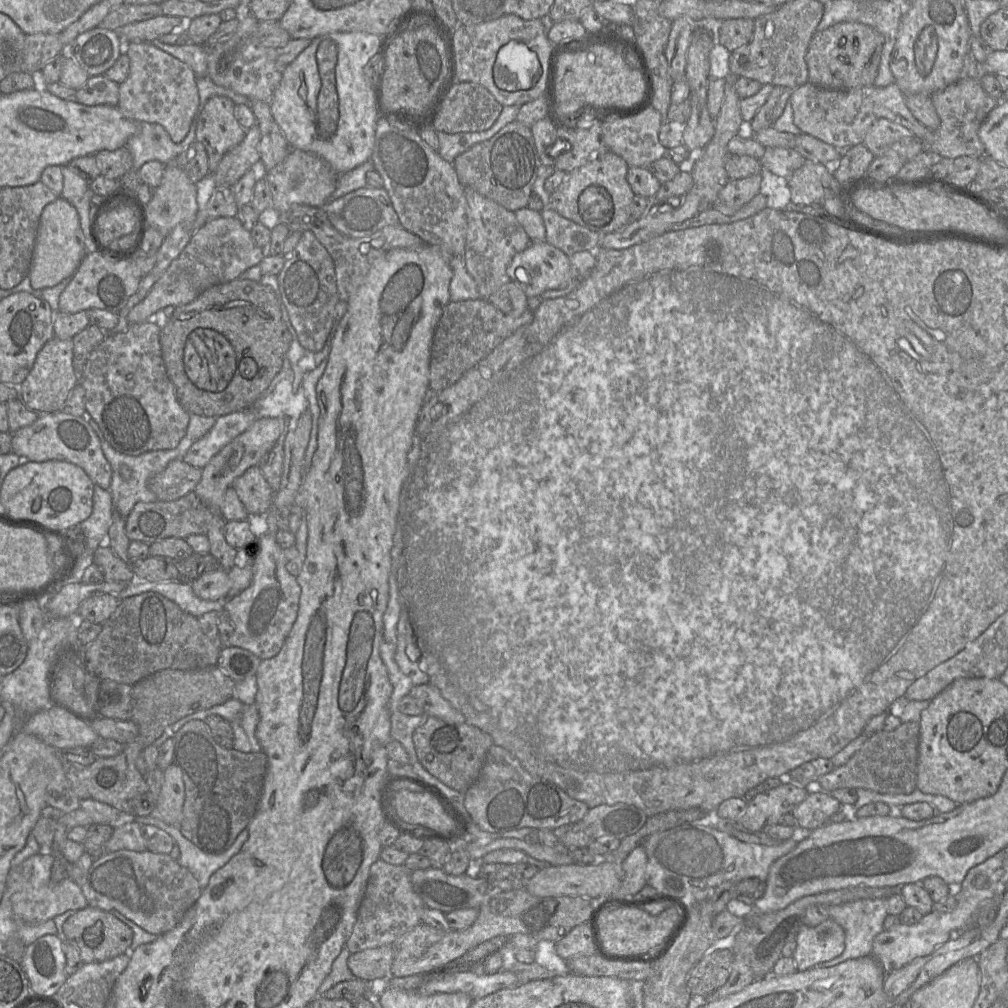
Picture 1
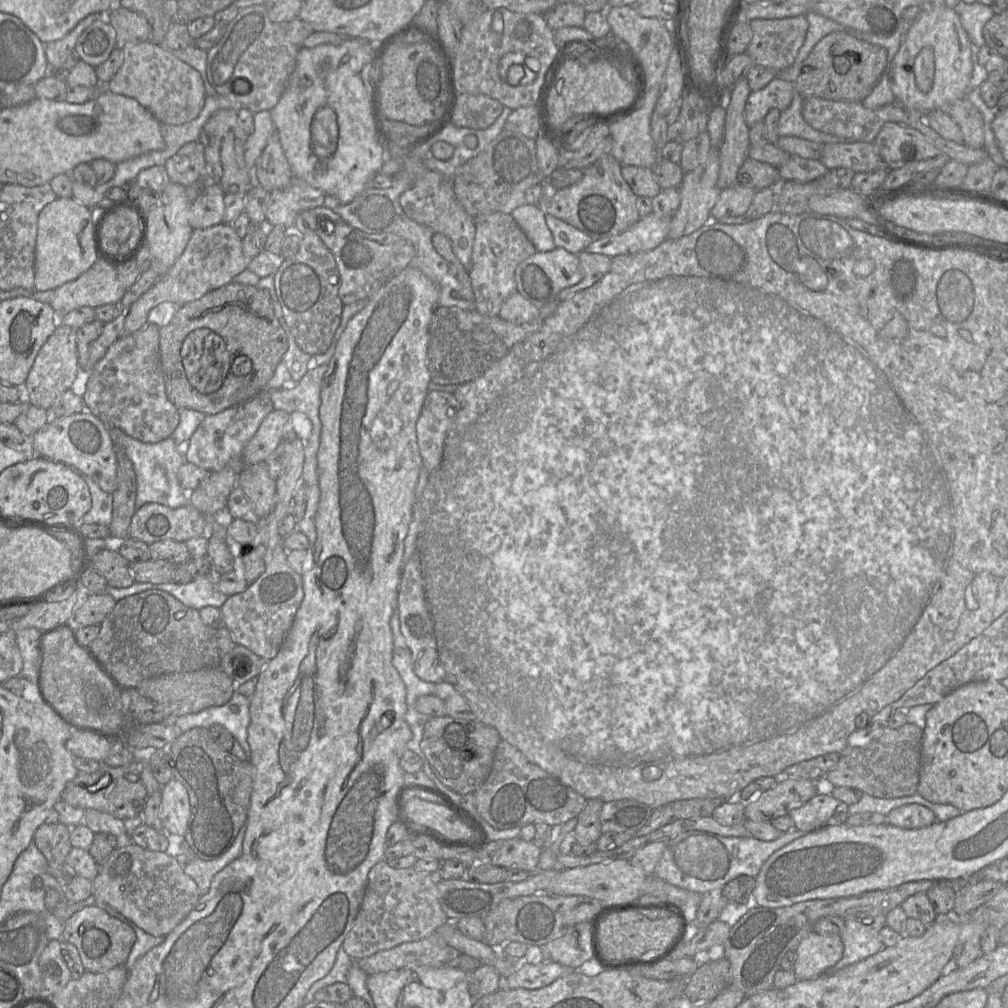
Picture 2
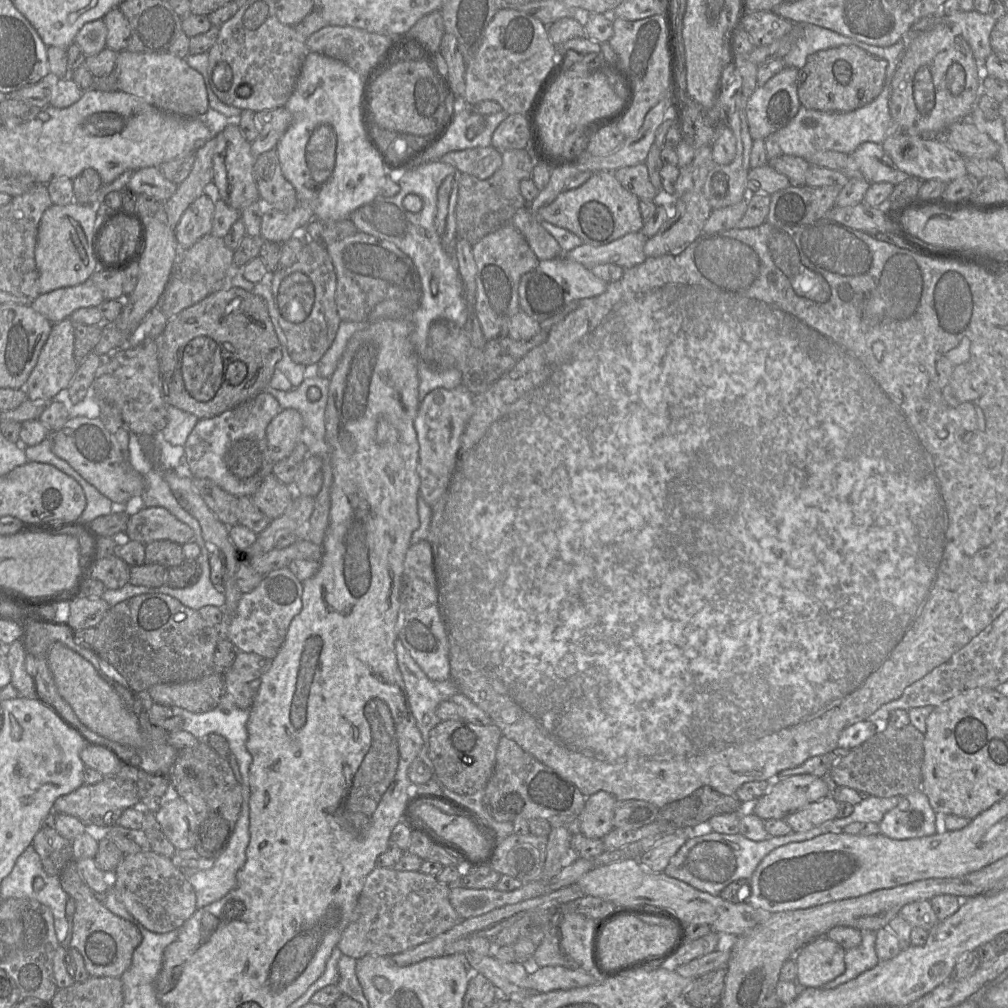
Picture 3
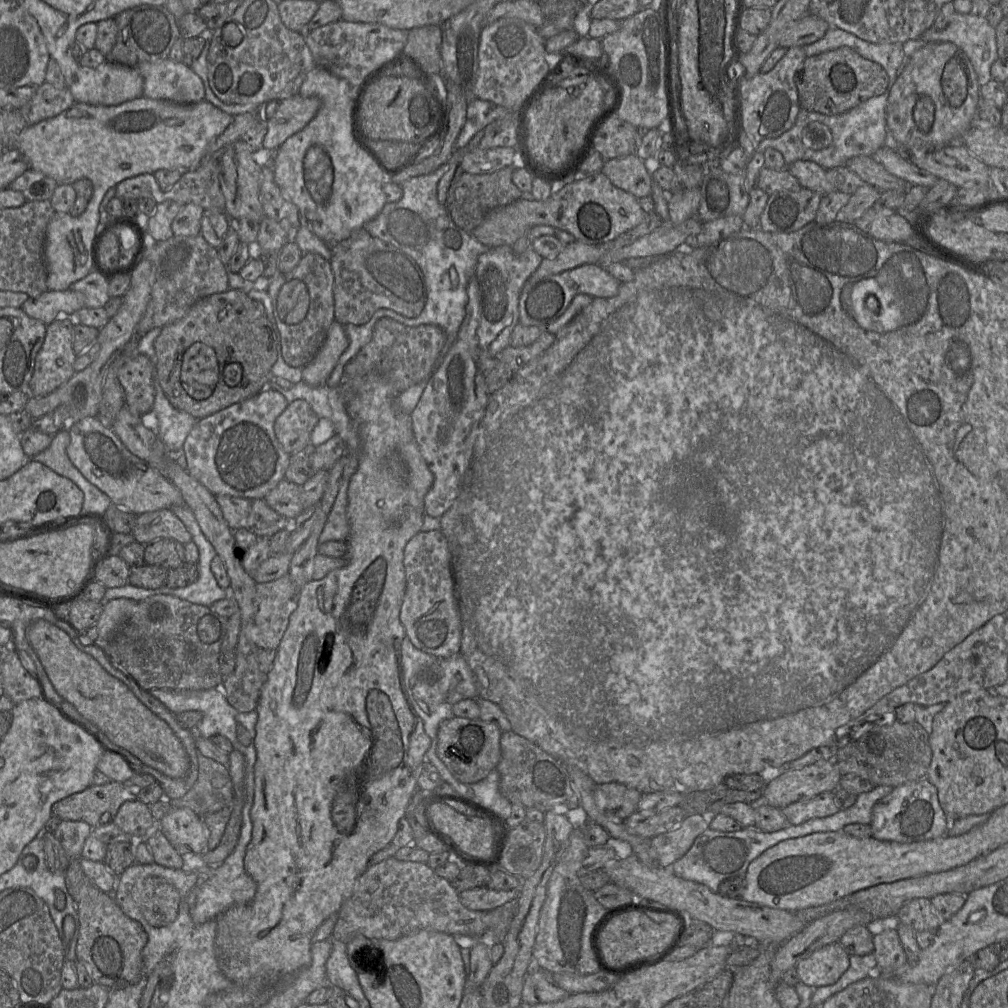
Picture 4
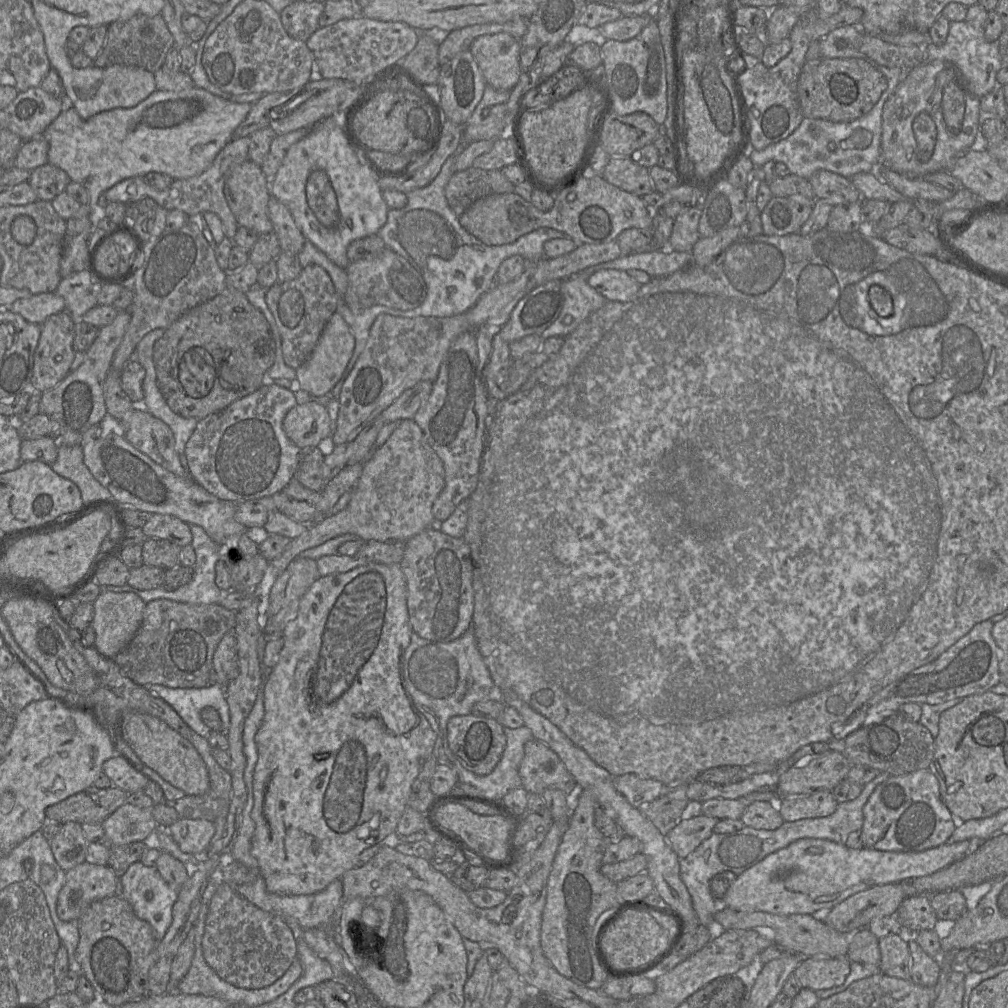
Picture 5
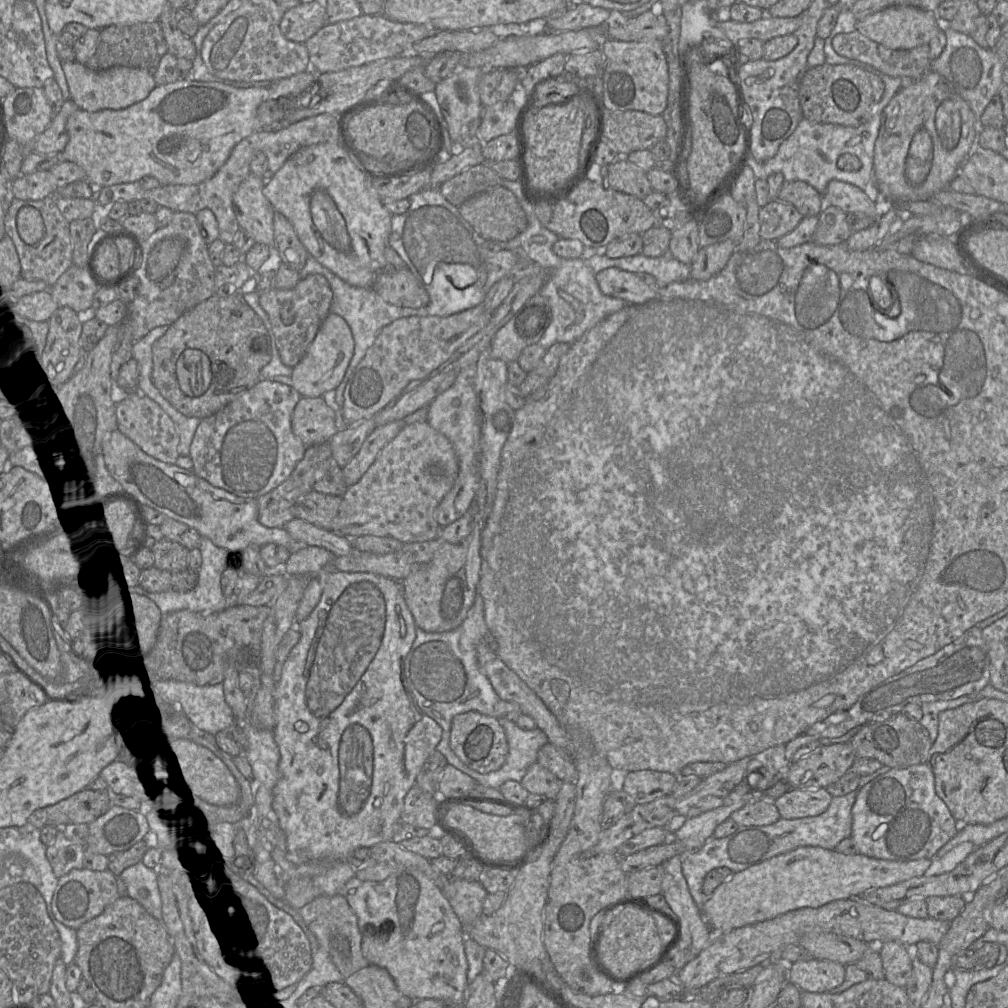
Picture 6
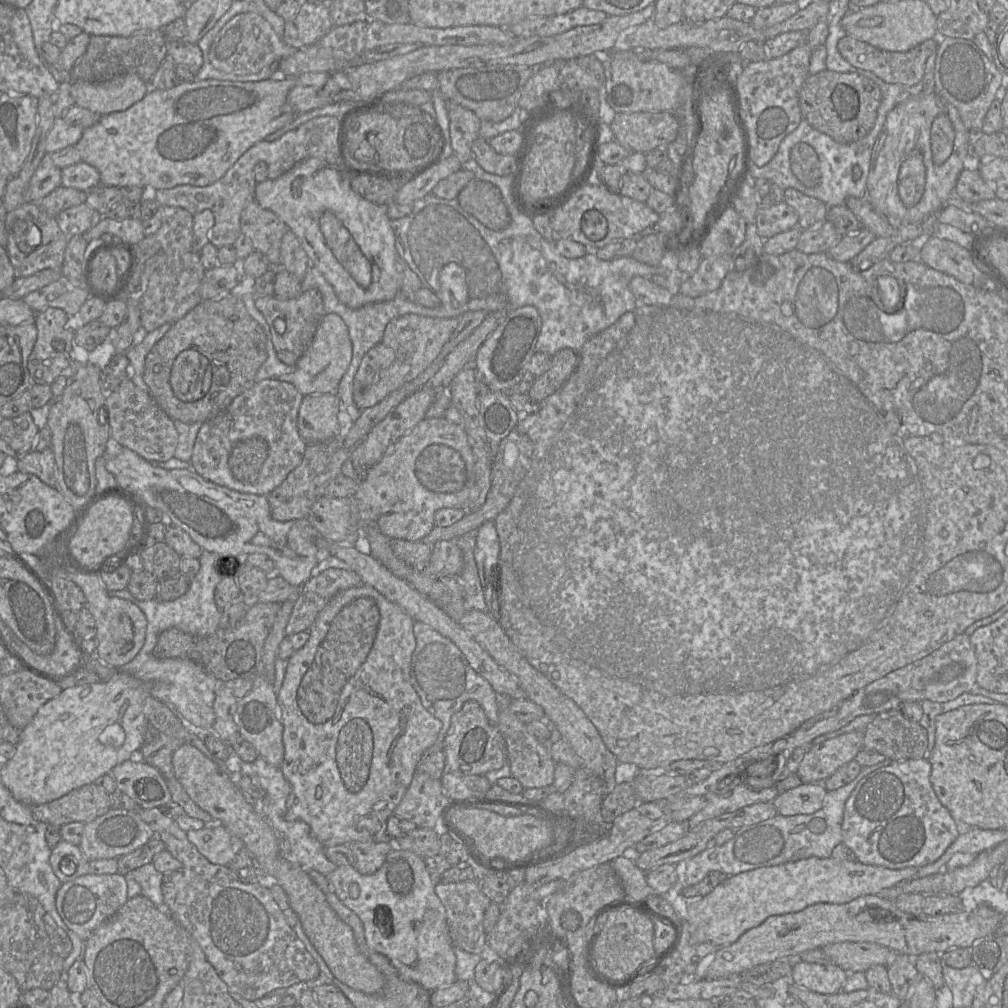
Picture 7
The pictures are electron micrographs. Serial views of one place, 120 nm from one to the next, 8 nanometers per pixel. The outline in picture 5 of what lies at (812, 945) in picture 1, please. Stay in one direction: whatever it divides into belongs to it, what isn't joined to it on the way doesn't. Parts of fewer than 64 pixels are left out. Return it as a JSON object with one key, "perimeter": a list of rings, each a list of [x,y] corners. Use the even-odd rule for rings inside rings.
{"perimeter":[[[848,957],[803,958],[794,971],[802,988],[813,991],[840,986],[850,973]]]}

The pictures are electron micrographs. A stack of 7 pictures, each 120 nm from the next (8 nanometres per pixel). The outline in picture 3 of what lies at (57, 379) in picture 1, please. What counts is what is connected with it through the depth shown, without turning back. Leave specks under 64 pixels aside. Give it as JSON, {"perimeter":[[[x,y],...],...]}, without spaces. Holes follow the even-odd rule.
{"perimeter":[[[70,318],[52,325],[37,363],[25,385],[28,399],[33,401],[51,401],[59,398],[66,391],[79,366],[79,362],[74,356],[75,326]]]}

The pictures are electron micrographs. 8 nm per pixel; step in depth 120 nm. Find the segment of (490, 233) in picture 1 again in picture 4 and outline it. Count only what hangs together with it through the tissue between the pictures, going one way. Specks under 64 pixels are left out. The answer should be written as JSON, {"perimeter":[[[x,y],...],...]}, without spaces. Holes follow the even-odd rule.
{"perimeter":[[[498,246],[490,248],[478,257],[475,277],[479,296],[477,338],[480,349],[496,356],[510,345],[511,333],[518,324],[522,288],[542,260],[543,258],[531,246],[520,255],[515,255],[511,246]]]}

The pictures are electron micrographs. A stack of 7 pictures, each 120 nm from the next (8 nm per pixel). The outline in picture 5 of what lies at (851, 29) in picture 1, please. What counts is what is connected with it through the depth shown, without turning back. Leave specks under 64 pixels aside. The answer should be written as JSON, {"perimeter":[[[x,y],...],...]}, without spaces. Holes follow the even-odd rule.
{"perimeter":[[[820,57],[805,62],[798,78],[797,92],[804,117],[851,122],[875,106],[887,85],[886,77],[864,59]]]}

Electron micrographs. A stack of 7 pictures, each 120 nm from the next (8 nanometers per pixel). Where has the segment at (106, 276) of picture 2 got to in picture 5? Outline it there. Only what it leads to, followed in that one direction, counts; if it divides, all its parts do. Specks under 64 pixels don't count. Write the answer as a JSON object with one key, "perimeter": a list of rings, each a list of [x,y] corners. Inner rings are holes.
{"perimeter":[[[50,292],[50,293],[34,294],[27,298],[18,299],[14,301],[8,308],[1,308],[1,309],[8,309],[16,314],[19,314],[28,322],[42,324],[49,316],[65,311],[66,306],[64,299],[61,296],[59,296],[56,292]]]}

